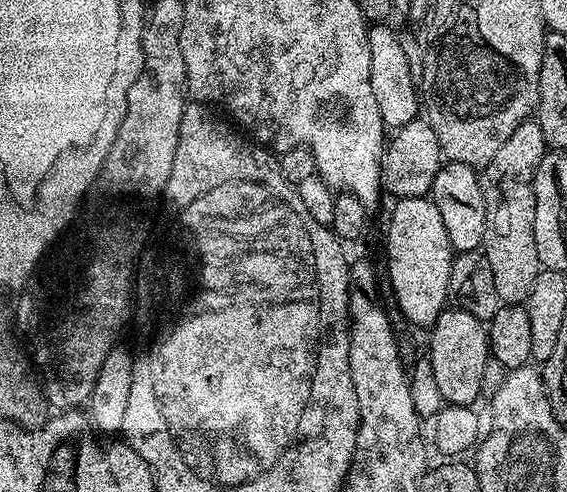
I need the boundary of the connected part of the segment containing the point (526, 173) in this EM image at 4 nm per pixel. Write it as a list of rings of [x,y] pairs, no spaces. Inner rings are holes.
[[[530,118],[499,146],[495,158],[487,162],[480,173],[481,189],[487,206],[487,226],[483,234],[483,251],[487,262],[491,262],[491,275],[495,278],[495,290],[502,302],[507,304],[524,305],[531,294],[531,286],[535,286],[535,278],[543,270],[539,262],[539,254],[535,250],[535,190],[533,175],[539,162],[545,157],[547,145],[543,138],[543,130],[536,119]]]

